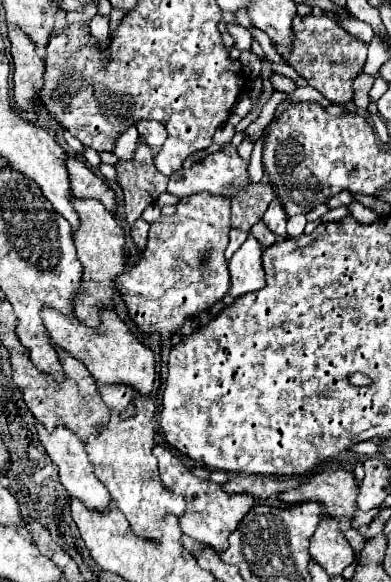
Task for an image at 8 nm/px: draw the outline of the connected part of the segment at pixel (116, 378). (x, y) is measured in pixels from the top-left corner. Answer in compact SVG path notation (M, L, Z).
M44 309L44 325L52 337L52 341L66 349L72 357L80 359L98 385L126 385L138 391L144 397L150 397L154 389L154 351L130 331L130 327L116 315L116 311L104 311L104 321L98 331L82 325L78 319L62 317L52 309Z

